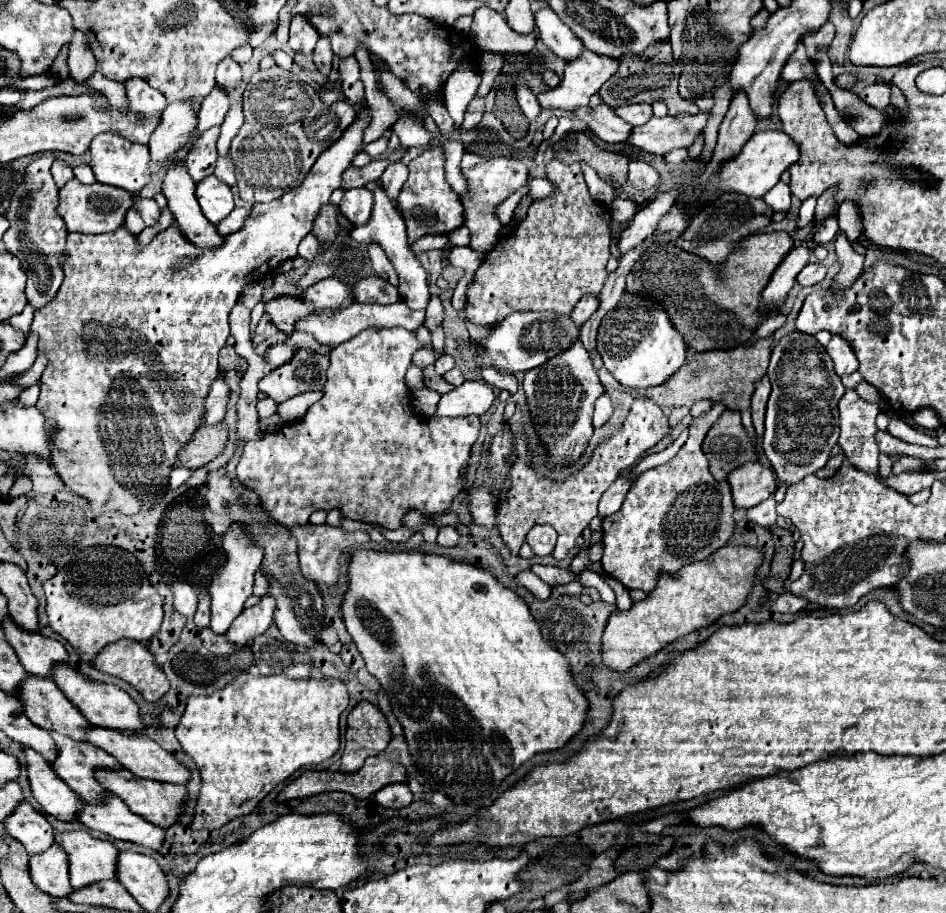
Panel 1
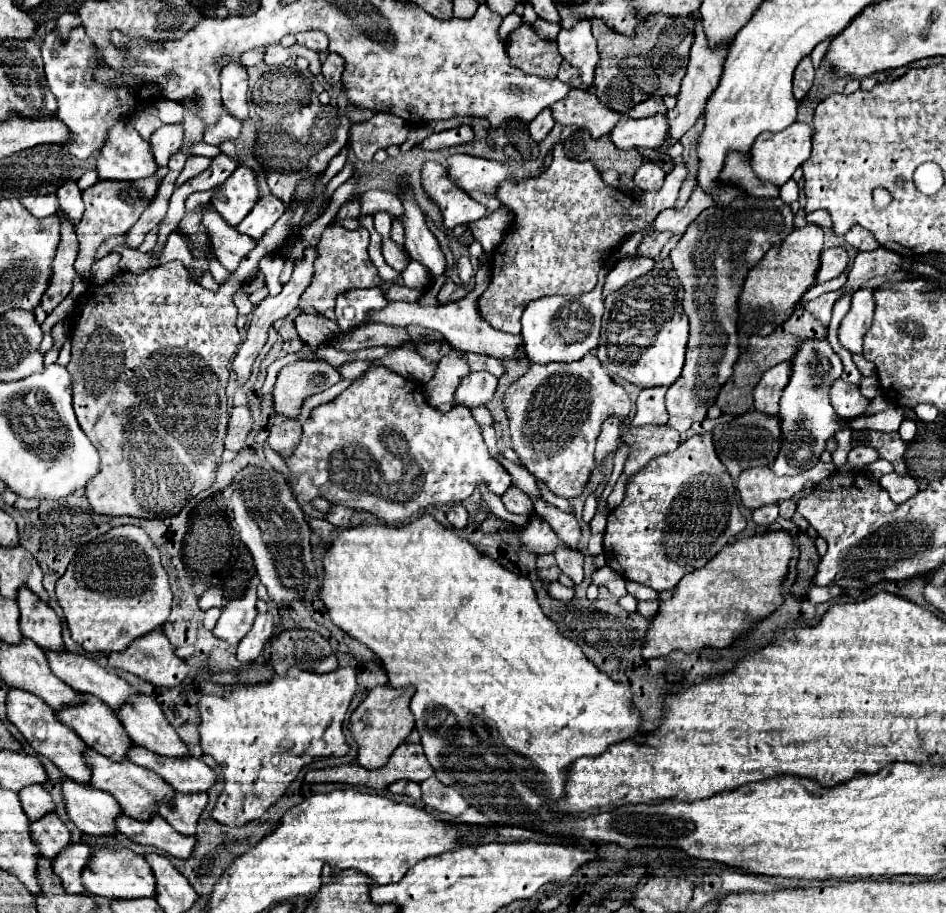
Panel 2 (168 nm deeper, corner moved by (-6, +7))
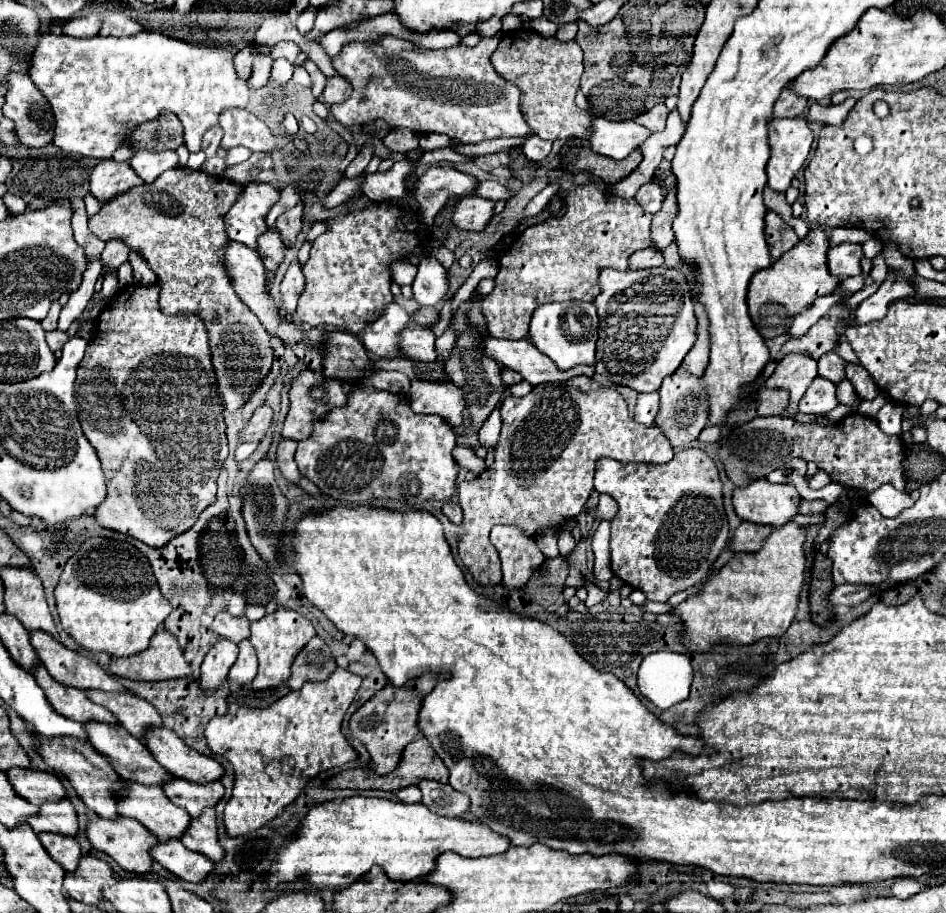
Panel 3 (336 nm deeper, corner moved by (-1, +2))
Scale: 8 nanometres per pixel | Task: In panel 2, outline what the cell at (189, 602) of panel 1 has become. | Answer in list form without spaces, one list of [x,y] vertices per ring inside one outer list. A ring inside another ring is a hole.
[[[210,587],[210,589],[206,589],[200,597],[198,597],[198,607],[202,609],[202,611],[206,611],[206,609],[210,609],[210,607],[222,607],[226,603],[226,599],[222,597],[222,591],[218,589],[218,587]]]

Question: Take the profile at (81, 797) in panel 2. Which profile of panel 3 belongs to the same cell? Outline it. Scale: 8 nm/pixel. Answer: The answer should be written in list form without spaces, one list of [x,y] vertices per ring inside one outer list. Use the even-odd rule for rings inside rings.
[[[121,816],[119,820],[105,820],[105,818],[91,818],[89,820],[89,828],[87,828],[87,836],[91,840],[91,844],[109,854],[123,870],[133,872],[133,874],[149,874],[153,872],[153,858],[151,858],[151,848],[159,844],[159,840],[145,830],[137,820],[133,818],[125,818]]]

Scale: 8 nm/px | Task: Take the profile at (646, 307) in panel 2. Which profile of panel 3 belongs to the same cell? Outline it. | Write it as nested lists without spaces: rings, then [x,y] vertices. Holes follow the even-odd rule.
[[[647,268],[647,270],[603,270],[601,272],[601,288],[603,292],[595,300],[599,312],[599,340],[597,340],[597,378],[611,382],[615,386],[629,386],[637,392],[655,392],[661,388],[665,376],[673,374],[685,354],[693,348],[697,340],[697,318],[693,312],[691,286],[683,272],[677,268]]]

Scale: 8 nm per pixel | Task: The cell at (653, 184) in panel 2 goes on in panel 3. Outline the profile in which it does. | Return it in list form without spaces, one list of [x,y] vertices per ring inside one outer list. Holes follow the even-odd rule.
[[[649,182],[645,186],[639,188],[635,200],[639,202],[639,206],[649,212],[649,214],[655,214],[659,208],[661,208],[661,202],[663,202],[663,190],[659,188],[659,184],[655,182]]]

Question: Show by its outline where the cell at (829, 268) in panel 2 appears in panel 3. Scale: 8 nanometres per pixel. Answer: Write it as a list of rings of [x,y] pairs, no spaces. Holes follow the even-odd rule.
[[[843,242],[843,244],[829,248],[829,272],[833,276],[839,276],[839,278],[859,276],[861,260],[863,260],[861,244]]]

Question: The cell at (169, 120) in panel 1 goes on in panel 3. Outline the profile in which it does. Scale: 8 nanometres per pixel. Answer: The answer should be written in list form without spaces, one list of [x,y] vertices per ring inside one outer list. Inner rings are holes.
[[[139,150],[131,160],[129,166],[137,172],[137,176],[145,182],[151,184],[157,176],[161,176],[165,170],[177,168],[177,152],[175,150]]]

